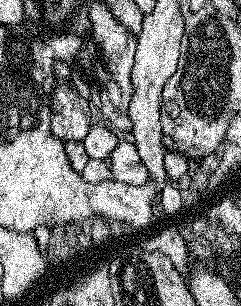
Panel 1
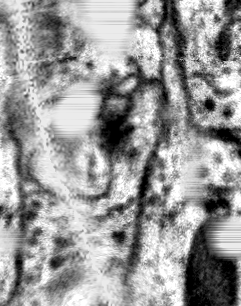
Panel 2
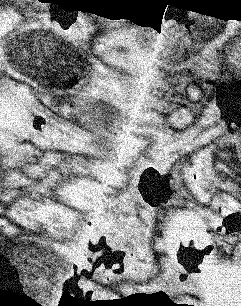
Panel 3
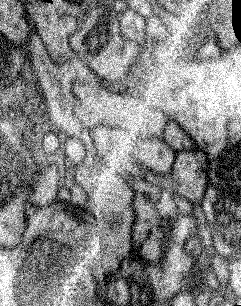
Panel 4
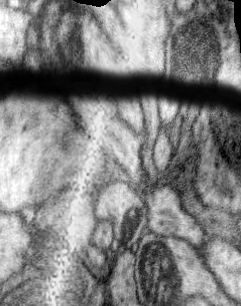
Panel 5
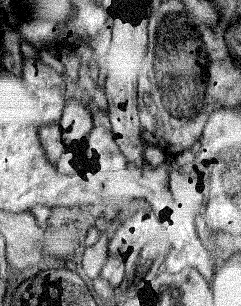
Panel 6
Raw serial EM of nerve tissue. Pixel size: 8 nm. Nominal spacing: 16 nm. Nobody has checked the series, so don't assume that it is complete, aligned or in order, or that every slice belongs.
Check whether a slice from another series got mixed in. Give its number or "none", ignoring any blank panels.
2

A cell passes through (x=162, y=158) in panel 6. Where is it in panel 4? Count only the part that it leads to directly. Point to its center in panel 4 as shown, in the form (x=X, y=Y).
(x=78, y=197)

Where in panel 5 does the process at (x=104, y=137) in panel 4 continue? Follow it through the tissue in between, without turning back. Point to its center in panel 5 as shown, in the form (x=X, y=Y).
(x=130, y=108)

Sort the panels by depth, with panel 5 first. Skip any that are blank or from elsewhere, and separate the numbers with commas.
5, 1, 6, 3, 4

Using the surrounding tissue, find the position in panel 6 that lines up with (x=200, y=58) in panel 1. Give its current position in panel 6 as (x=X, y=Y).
(x=171, y=51)

